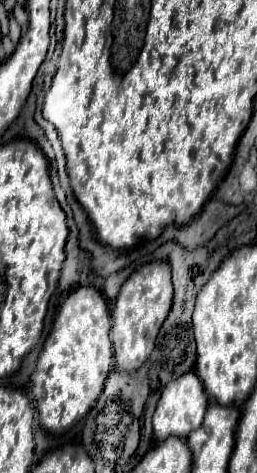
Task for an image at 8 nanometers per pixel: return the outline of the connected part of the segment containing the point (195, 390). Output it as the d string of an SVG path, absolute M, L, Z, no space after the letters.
M186 372L180 378L174 378L174 382L170 382L164 388L162 398L158 402L158 408L154 412L154 420L152 420L154 438L156 440L166 440L168 436L186 438L192 430L202 426L202 418L204 418L206 408L208 408L208 396L204 392L204 386L202 386L200 378L194 372Z

